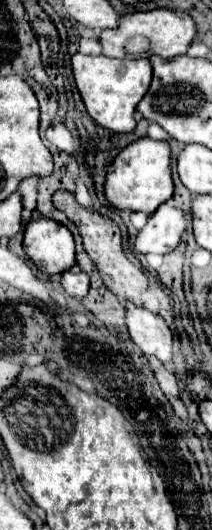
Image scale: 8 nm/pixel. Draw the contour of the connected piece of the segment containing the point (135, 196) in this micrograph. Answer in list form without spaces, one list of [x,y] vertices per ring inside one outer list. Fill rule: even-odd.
[[[142,137],[128,147],[124,147],[112,161],[106,173],[104,195],[110,205],[122,211],[142,211],[152,215],[162,203],[166,203],[174,193],[172,171],[170,171],[170,145],[166,141],[154,141]]]

